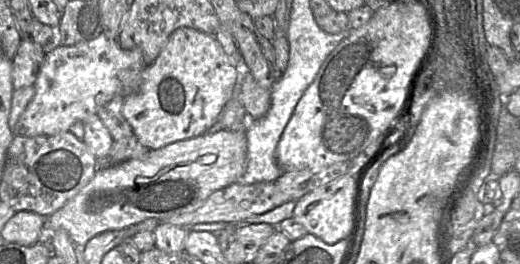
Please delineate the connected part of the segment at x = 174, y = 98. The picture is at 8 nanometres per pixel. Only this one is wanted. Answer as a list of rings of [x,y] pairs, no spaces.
[[[181,27],[171,34],[155,61],[145,67],[138,90],[125,96],[122,114],[139,142],[156,150],[210,131],[238,88],[238,67],[214,35]]]

